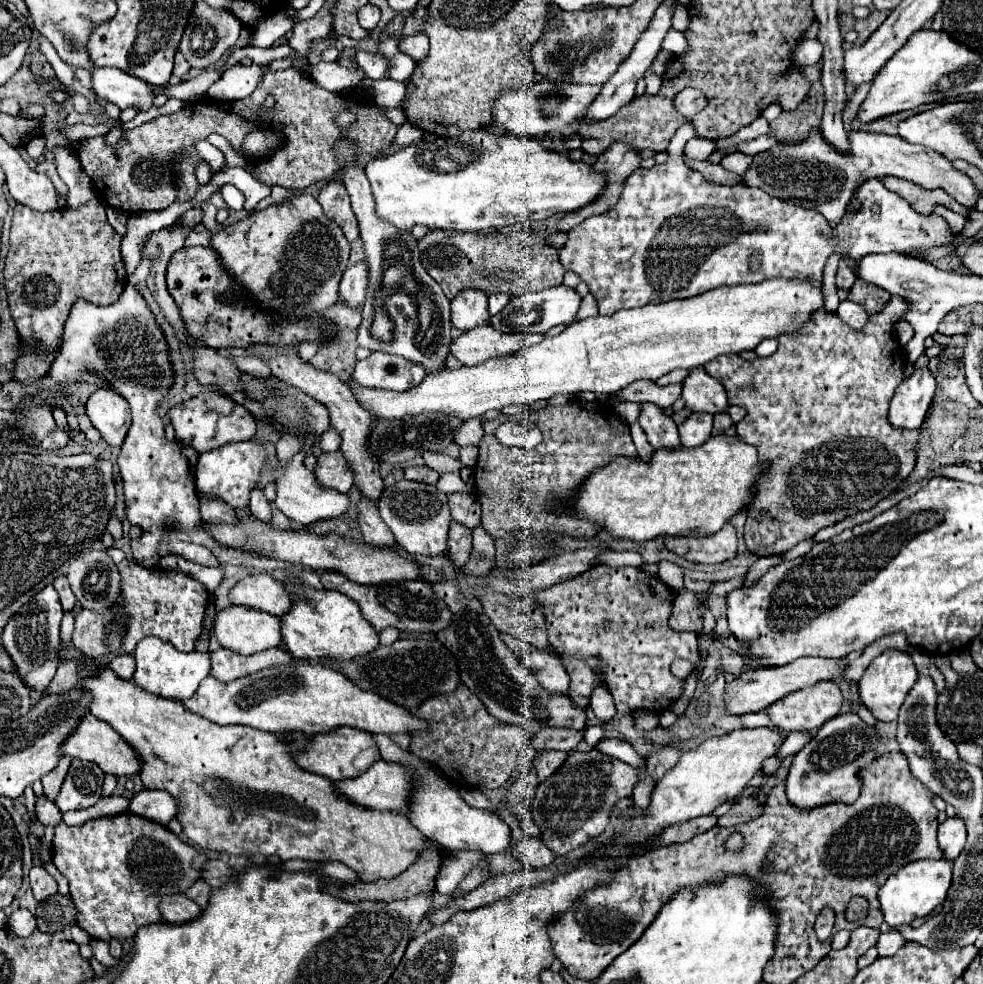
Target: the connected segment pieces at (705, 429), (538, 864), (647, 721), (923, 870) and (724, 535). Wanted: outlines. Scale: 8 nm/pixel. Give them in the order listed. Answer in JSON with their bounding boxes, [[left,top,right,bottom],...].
[[679,412,713,448],[513,836,555,868],[635,712,657,730],[877,860,953,926],[665,522,737,562]]

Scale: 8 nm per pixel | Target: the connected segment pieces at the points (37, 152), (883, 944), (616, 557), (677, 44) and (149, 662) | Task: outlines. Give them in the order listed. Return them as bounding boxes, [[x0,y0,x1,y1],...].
[[25,136,45,160],[877,932,905,956],[597,552,645,566],[661,28,685,54],[133,636,209,700]]

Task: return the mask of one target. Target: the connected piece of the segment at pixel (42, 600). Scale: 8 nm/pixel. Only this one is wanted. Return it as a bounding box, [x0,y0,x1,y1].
[1,586,63,692]

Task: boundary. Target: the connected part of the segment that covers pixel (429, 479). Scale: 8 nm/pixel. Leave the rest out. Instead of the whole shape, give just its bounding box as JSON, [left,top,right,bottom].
[405,464,439,484]

